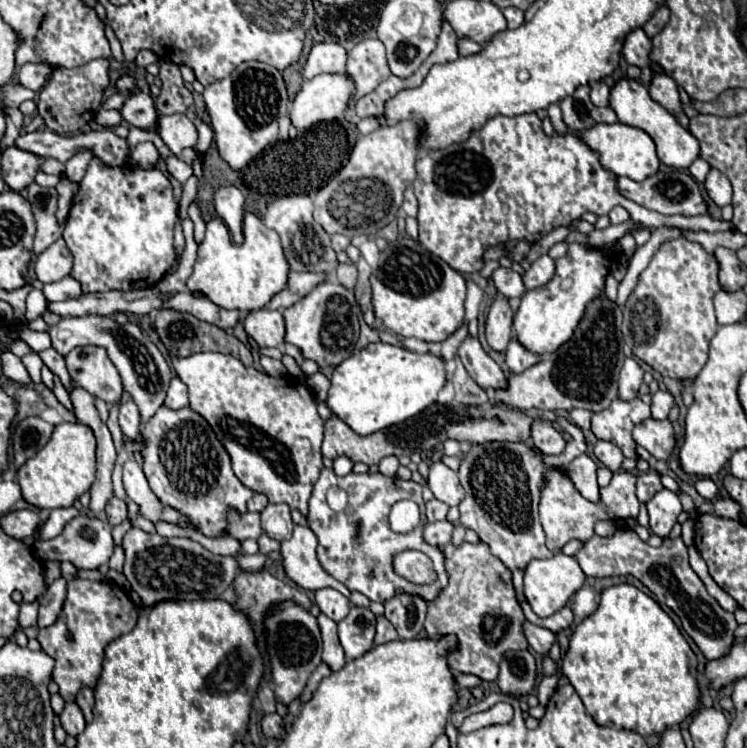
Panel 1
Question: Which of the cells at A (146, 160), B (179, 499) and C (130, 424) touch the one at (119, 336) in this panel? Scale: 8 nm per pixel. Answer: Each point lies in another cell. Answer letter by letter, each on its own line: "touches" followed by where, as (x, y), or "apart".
A: apart
B: touches (152, 415)
C: touches (138, 410)

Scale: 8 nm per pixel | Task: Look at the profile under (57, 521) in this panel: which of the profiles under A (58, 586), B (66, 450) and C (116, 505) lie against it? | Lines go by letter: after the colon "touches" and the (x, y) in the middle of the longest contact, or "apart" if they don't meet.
A: apart
B: touches (59, 507)
C: apart

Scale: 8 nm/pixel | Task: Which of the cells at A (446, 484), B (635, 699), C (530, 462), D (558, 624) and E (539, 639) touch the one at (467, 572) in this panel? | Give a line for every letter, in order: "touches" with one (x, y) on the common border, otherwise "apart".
A: apart
B: apart
C: touches (494, 555)
D: touches (520, 607)
E: touches (524, 636)

